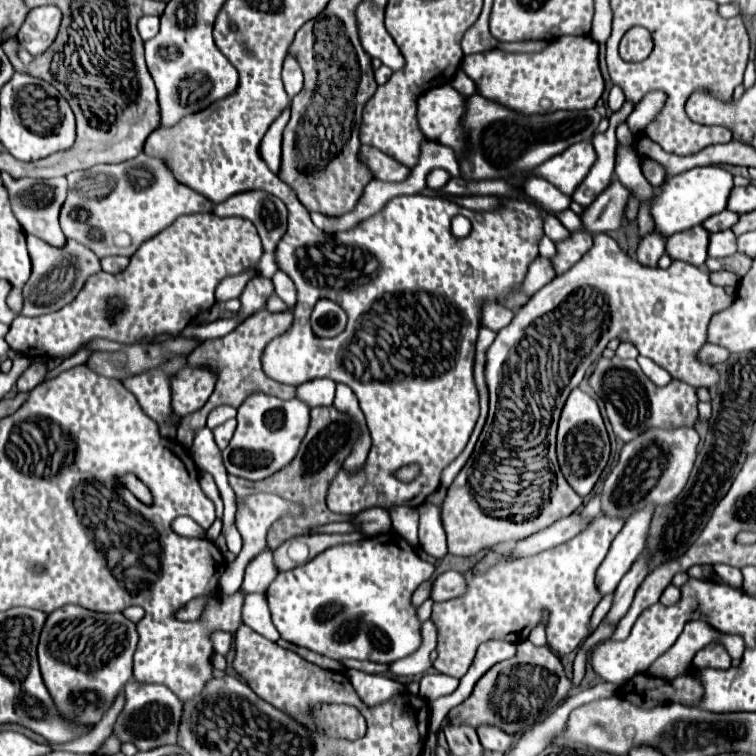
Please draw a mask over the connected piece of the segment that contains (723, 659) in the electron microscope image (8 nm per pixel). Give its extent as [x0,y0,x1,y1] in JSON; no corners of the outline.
[693,642,731,670]

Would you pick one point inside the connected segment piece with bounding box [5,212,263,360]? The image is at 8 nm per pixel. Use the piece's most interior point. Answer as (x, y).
(154, 295)

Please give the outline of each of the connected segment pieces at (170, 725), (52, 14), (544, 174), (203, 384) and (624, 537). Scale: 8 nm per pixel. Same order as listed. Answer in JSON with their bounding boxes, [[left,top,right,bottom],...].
[[113,680,183,750],[17,6,63,56],[533,142,597,196],[173,368,215,416],[595,508,653,596]]

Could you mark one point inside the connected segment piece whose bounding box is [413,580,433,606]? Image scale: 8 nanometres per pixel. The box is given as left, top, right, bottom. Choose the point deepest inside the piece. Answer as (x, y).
(424, 590)

